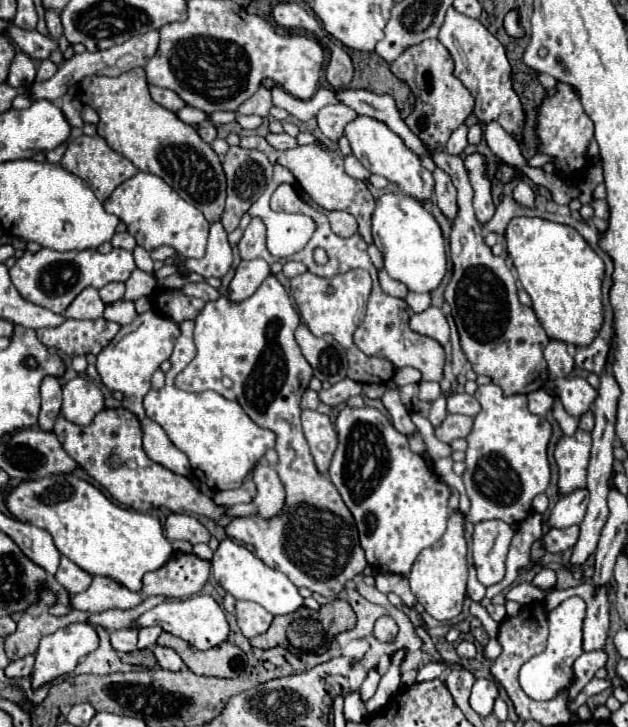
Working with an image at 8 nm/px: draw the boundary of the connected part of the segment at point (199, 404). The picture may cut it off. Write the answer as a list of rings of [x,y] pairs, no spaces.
[[[194,321],[180,323],[182,335],[174,345],[170,357],[170,371],[166,373],[166,385],[160,391],[150,391],[144,397],[144,409],[150,419],[154,419],[170,437],[170,441],[188,455],[192,473],[212,491],[240,487],[246,475],[256,467],[268,449],[274,447],[276,435],[270,429],[258,427],[244,409],[216,391],[186,393],[174,387],[174,377],[196,357],[196,347],[192,341]]]

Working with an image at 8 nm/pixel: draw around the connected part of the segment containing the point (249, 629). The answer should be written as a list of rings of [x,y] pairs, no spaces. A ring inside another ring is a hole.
[[[236,601],[236,621],[238,621],[238,627],[242,629],[244,637],[248,637],[248,639],[264,633],[270,627],[272,619],[274,617],[258,603]]]

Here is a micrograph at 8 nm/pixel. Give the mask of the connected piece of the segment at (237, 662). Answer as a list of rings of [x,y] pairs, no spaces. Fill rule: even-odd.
[[[162,633],[158,637],[158,645],[174,649],[180,655],[180,659],[188,665],[188,669],[196,675],[238,677],[246,669],[246,653],[228,641],[208,651],[200,651],[176,635]]]

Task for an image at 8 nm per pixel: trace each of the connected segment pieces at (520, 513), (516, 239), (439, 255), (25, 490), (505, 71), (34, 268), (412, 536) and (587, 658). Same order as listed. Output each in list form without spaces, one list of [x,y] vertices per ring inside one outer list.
[[[494,383],[478,387],[474,395],[482,411],[474,417],[474,427],[470,435],[466,437],[468,449],[466,449],[466,471],[462,475],[462,481],[466,485],[466,493],[470,497],[470,511],[466,515],[466,521],[470,523],[480,523],[488,519],[500,519],[512,527],[516,527],[520,521],[524,521],[532,513],[532,499],[538,493],[544,493],[544,489],[550,483],[550,465],[548,465],[548,443],[552,437],[552,427],[550,423],[528,411],[528,401],[526,395],[510,395],[504,397],[502,389]]]
[[[516,217],[506,229],[506,249],[548,337],[576,347],[592,343],[602,327],[604,263],[582,235],[568,225],[538,217]]]
[[[384,193],[378,197],[376,211],[372,215],[372,235],[380,243],[384,269],[392,279],[402,281],[416,293],[430,293],[440,285],[446,273],[444,237],[440,225],[420,201],[404,193]]]
[[[52,475],[36,481],[24,481],[14,487],[14,491],[10,491],[10,495],[6,497],[6,507],[18,521],[26,521],[40,529],[46,529],[54,537],[54,545],[58,547],[58,551],[76,565],[80,565],[84,571],[88,571],[90,575],[116,579],[130,591],[140,591],[142,575],[160,569],[174,553],[170,541],[162,533],[158,517],[118,507],[100,489],[76,475]]]
[[[452,7],[446,13],[438,41],[450,51],[454,59],[454,77],[458,77],[476,99],[474,115],[478,117],[478,121],[500,123],[520,143],[526,125],[526,111],[512,87],[512,67],[508,63],[504,45],[478,19],[470,19],[454,11]]]
[[[40,249],[38,253],[26,251],[20,259],[16,259],[14,267],[10,269],[10,279],[18,293],[40,307],[46,307],[58,315],[66,311],[66,307],[74,301],[74,295],[86,287],[102,289],[112,281],[126,281],[134,271],[132,253],[126,249],[112,249],[110,253],[102,255],[98,251],[54,251],[54,249]]]
[[[344,407],[336,419],[336,433],[338,447],[332,457],[328,477],[356,519],[360,547],[366,553],[368,565],[376,573],[408,575],[418,553],[430,547],[434,541],[438,541],[446,531],[446,521],[450,515],[448,485],[438,483],[438,477],[422,459],[422,455],[410,451],[408,439],[402,433],[398,433],[378,409]]]
[[[590,651],[590,653],[582,653],[576,663],[574,663],[574,675],[576,675],[576,681],[572,683],[572,687],[568,689],[568,695],[570,695],[570,701],[576,699],[578,691],[594,677],[594,673],[604,667],[608,661],[608,655],[606,651]]]

